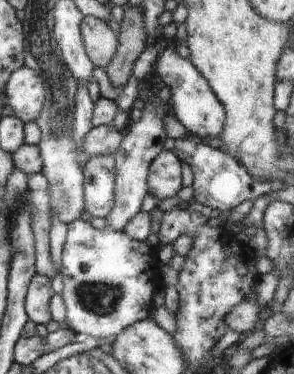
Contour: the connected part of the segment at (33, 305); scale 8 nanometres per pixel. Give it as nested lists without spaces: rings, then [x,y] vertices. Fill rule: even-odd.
[[[34,274],[25,294],[25,309],[27,317],[34,324],[46,324],[52,320],[50,298],[55,294],[50,278],[42,274]]]

